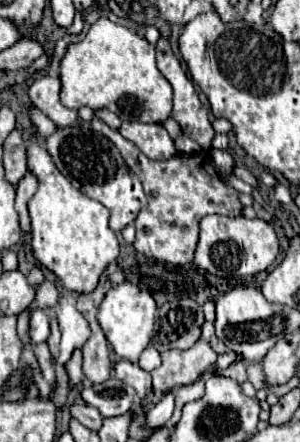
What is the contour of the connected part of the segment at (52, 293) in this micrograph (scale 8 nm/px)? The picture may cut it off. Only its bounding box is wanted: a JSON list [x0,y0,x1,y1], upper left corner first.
[30,281,60,309]

